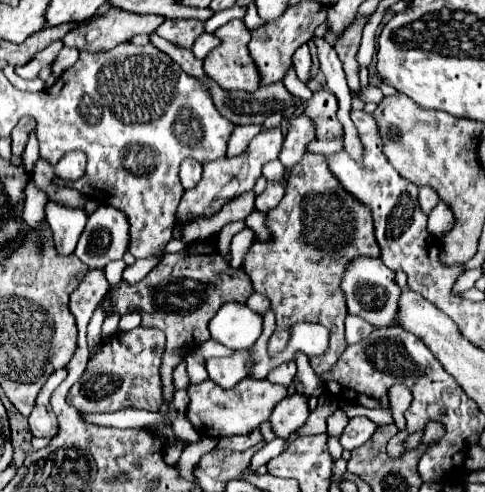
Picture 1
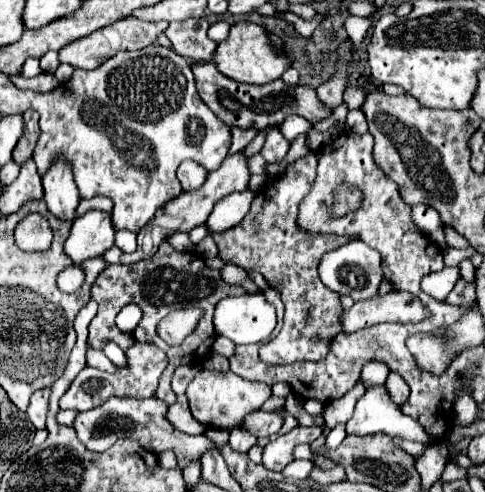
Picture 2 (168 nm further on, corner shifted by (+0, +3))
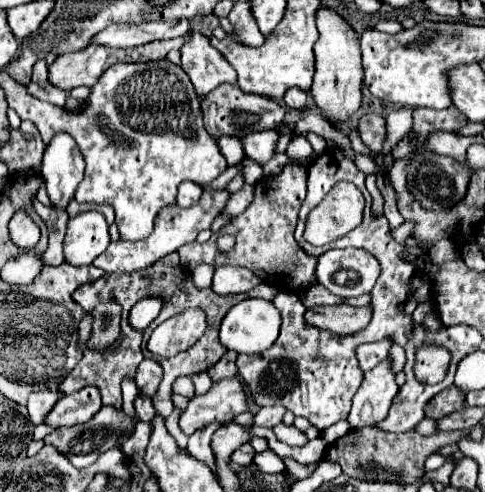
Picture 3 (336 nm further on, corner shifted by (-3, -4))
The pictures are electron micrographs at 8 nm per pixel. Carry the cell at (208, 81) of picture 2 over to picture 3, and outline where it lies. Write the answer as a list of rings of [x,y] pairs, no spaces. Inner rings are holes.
[[[221,85],[215,91],[211,91],[207,97],[201,99],[201,111],[203,111],[205,129],[213,137],[223,137],[223,135],[243,137],[253,131],[273,129],[281,123],[285,115],[285,109],[279,107],[275,101],[253,93],[243,93],[237,85]]]

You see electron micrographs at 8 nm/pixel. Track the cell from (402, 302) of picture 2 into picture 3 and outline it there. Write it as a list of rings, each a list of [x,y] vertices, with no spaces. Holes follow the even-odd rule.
[[[325,305],[313,307],[305,313],[305,323],[317,329],[331,331],[335,335],[353,335],[367,327],[371,317],[371,307],[351,307],[351,305]]]

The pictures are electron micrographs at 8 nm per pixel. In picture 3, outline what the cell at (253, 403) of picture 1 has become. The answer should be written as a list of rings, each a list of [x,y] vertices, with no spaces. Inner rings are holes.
[[[237,377],[215,383],[209,393],[189,399],[187,409],[181,413],[179,427],[185,435],[191,435],[199,427],[219,421],[229,423],[235,415],[247,411],[243,385]]]

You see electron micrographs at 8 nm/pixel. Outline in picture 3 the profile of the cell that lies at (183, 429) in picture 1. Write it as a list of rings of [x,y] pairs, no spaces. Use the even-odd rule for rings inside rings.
[[[139,421],[133,435],[123,444],[122,451],[134,462],[141,461],[145,455],[150,435],[150,423]]]

